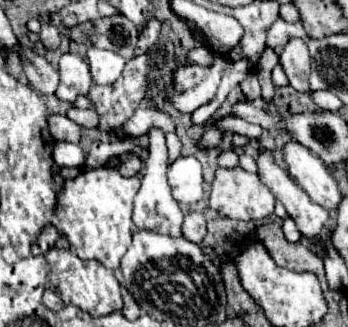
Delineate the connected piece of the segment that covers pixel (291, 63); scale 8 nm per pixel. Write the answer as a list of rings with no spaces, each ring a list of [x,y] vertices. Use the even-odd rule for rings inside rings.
[[[300,38],[289,40],[280,55],[280,65],[296,91],[308,91],[310,54],[306,43]]]

